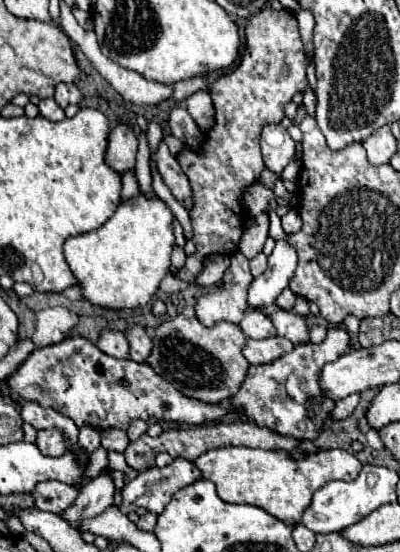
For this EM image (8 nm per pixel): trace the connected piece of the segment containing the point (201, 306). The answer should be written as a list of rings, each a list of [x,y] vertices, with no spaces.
[[[235,253],[235,279],[227,285],[219,285],[215,291],[201,295],[195,303],[195,317],[205,325],[211,327],[217,321],[231,321],[239,323],[245,309],[245,285],[253,281],[249,273],[249,261],[245,255]]]

